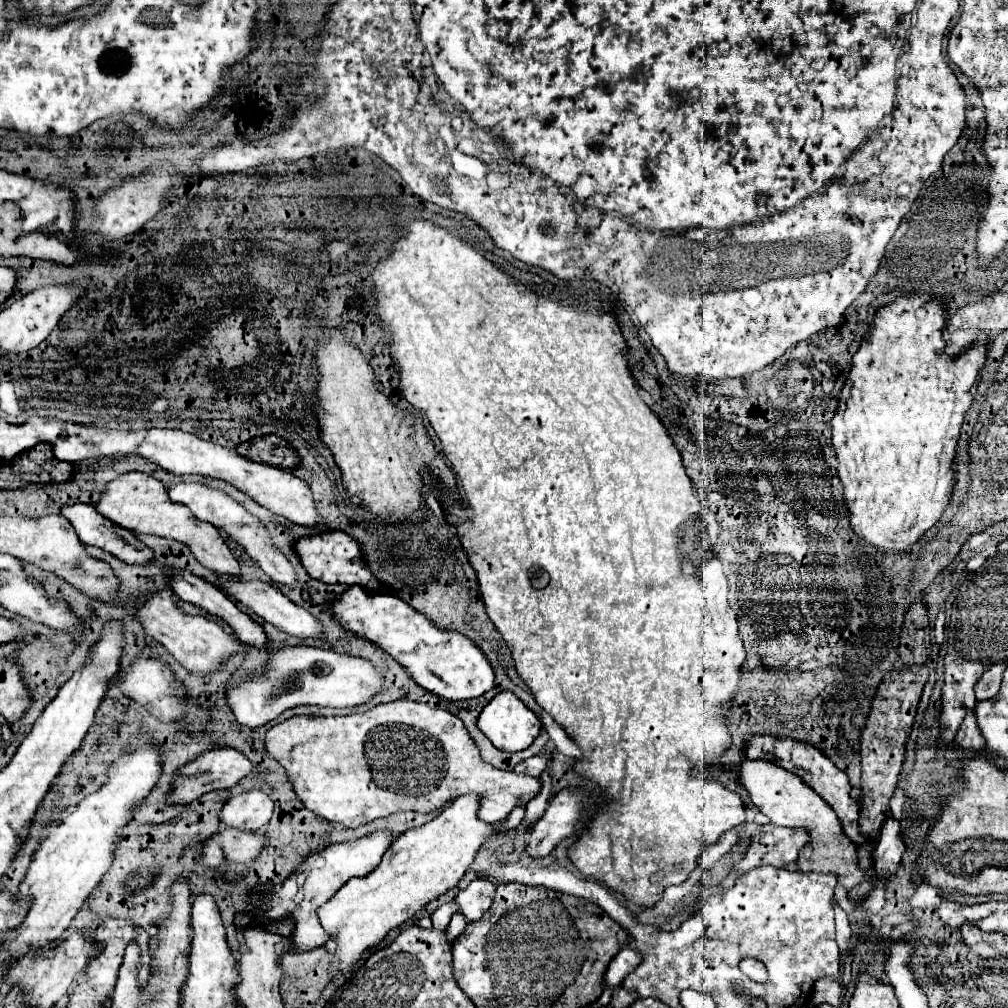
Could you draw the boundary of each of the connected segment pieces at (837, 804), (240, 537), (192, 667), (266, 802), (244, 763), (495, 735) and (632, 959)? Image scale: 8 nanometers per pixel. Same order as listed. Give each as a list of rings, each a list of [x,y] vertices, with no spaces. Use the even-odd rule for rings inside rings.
[[[758,735],[752,737],[746,747],[744,747],[744,755],[746,759],[768,759],[772,763],[776,763],[782,769],[788,769],[792,773],[796,773],[798,777],[802,777],[802,781],[812,787],[838,815],[844,833],[854,841],[860,843],[864,841],[864,837],[860,837],[858,831],[858,813],[860,813],[860,803],[856,799],[850,797],[850,783],[848,777],[836,767],[832,765],[832,761],[828,757],[822,755],[820,749],[816,749],[810,743],[802,743],[802,741],[794,741],[794,739],[784,739],[784,737],[770,737],[770,735]]]
[[[204,483],[174,485],[174,487],[170,487],[168,495],[174,503],[186,505],[198,519],[208,521],[218,529],[224,529],[236,543],[240,543],[246,549],[246,553],[264,569],[264,573],[272,577],[272,581],[284,583],[284,585],[294,585],[296,583],[296,573],[294,573],[290,561],[270,545],[270,535],[266,533],[264,525],[260,525],[260,521],[256,521],[256,517],[250,517],[250,513],[240,503],[232,501],[232,497],[228,497],[226,493],[220,493],[218,489],[212,489]]]
[[[170,589],[150,593],[148,601],[138,605],[132,617],[136,617],[140,625],[144,627],[146,635],[162,643],[176,657],[180,665],[184,665],[188,671],[198,675],[208,675],[214,669],[218,669],[234,653],[242,653],[242,645],[238,641],[232,641],[230,635],[226,635],[218,623],[202,615],[190,615],[178,609],[174,601],[174,593]]]
[[[244,791],[228,799],[218,815],[218,821],[240,829],[240,831],[258,831],[272,817],[272,799],[264,791]]]
[[[222,747],[222,749],[212,749],[202,753],[200,757],[188,761],[186,765],[182,765],[172,779],[172,791],[168,793],[168,803],[170,805],[190,805],[192,801],[200,799],[202,795],[216,791],[216,789],[228,789],[234,787],[240,779],[244,779],[246,775],[254,775],[254,767],[248,757],[244,757],[240,751],[232,749],[232,747]]]
[[[502,691],[498,693],[486,707],[484,711],[480,713],[478,717],[478,729],[492,741],[492,745],[496,749],[502,749],[502,751],[508,751],[508,753],[516,753],[516,751],[522,751],[526,747],[532,745],[532,741],[536,739],[536,735],[540,733],[540,721],[538,717],[510,691]]]
[[[626,947],[624,951],[620,951],[620,953],[610,961],[610,965],[608,965],[608,969],[606,969],[604,987],[608,987],[608,989],[618,987],[618,985],[624,981],[624,977],[638,967],[640,961],[642,961],[642,957],[640,957],[640,953],[638,953],[636,949]]]

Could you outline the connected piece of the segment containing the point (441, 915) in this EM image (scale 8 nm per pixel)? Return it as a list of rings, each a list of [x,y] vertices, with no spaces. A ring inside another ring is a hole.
[[[454,901],[440,905],[440,907],[430,915],[430,917],[432,917],[432,923],[434,923],[434,929],[444,931],[444,929],[448,927],[448,923],[450,923],[450,919],[452,919],[454,913],[456,913],[456,903],[454,903]]]

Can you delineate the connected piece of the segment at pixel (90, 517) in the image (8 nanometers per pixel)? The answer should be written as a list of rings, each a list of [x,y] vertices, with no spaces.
[[[66,505],[62,507],[62,515],[74,525],[76,535],[84,545],[100,547],[128,565],[146,565],[154,559],[152,551],[138,541],[132,531],[108,521],[92,505]]]

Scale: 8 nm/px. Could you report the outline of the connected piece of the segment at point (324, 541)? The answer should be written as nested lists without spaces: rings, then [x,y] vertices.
[[[324,531],[324,533],[312,535],[312,537],[302,537],[294,543],[294,551],[300,557],[300,563],[306,569],[306,573],[310,577],[314,577],[316,581],[342,583],[342,585],[360,585],[368,591],[382,591],[382,585],[368,571],[358,543],[342,531]]]

